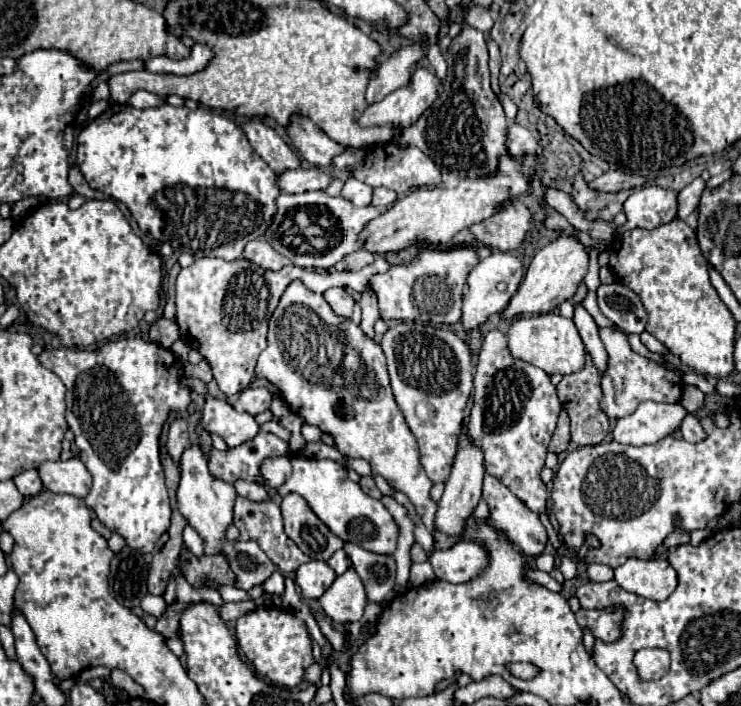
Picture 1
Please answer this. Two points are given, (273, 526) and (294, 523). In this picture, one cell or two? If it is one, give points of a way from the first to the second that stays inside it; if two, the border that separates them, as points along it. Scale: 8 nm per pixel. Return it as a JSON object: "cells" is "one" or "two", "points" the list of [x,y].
{"cells":"two","points":[[279,502],[287,537],[293,540],[303,553],[310,555],[312,560]]}

